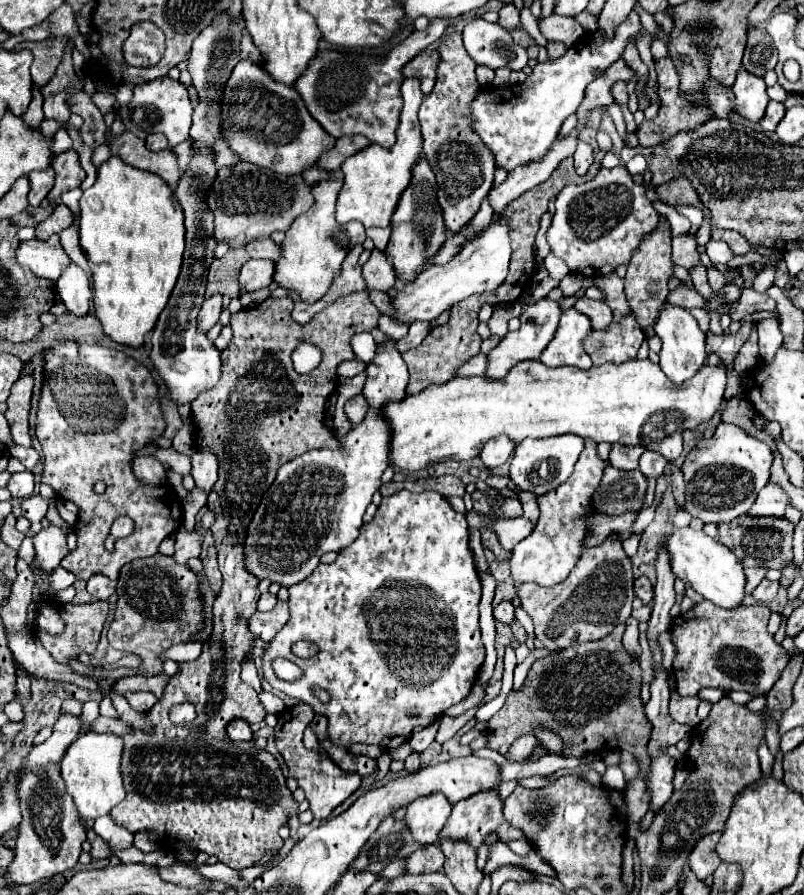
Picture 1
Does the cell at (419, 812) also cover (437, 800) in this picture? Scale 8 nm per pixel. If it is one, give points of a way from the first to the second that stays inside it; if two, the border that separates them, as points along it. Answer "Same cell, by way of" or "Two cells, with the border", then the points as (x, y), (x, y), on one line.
Same cell, by way of (428, 803)

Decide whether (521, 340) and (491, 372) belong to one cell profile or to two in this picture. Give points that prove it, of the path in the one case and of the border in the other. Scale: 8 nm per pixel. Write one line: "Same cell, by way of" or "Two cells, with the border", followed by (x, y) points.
Same cell, by way of (504, 353)

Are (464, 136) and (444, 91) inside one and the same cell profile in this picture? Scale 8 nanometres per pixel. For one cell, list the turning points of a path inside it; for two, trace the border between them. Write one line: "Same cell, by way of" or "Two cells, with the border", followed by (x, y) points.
Same cell, by way of (464, 135)

